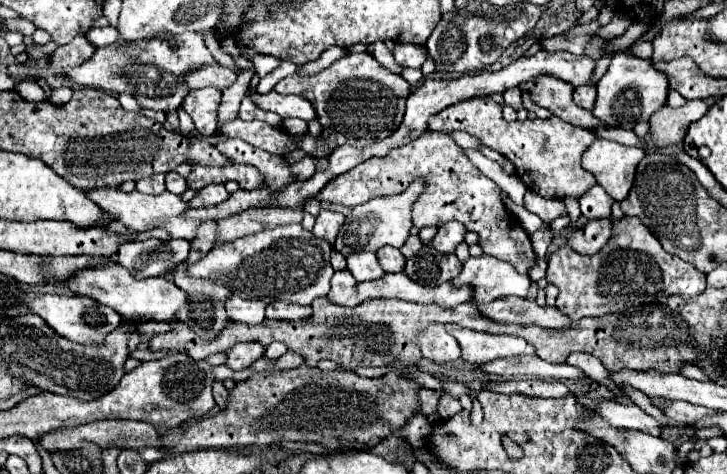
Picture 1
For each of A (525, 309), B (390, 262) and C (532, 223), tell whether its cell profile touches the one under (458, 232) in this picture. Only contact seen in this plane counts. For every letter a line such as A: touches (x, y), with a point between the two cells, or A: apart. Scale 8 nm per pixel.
A: apart
B: apart
C: apart

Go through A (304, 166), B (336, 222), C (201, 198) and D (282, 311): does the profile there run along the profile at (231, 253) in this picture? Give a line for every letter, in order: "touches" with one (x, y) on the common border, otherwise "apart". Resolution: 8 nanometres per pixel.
A: apart
B: touches (322, 238)
C: apart
D: touches (289, 302)

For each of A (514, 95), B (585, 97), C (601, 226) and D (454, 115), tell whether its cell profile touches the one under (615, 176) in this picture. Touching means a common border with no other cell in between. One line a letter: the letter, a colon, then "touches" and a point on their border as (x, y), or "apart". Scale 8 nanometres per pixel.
A: apart
B: apart
C: apart
D: touches (583, 167)

